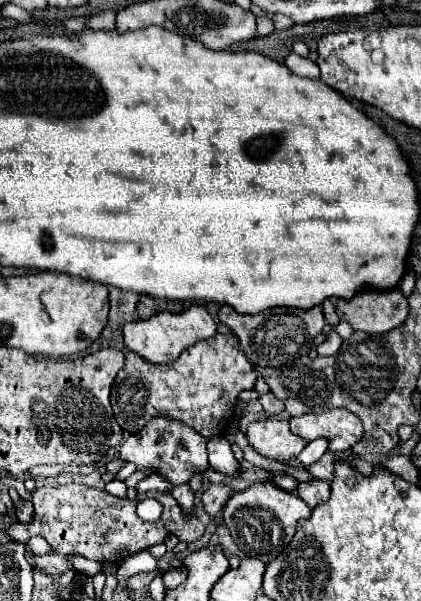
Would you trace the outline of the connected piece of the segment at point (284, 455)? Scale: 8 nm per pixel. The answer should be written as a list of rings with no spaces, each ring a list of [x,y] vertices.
[[[265,419],[255,421],[247,427],[249,445],[263,457],[275,459],[279,463],[293,461],[301,449],[307,445],[301,437],[289,431],[289,421],[285,419]]]

